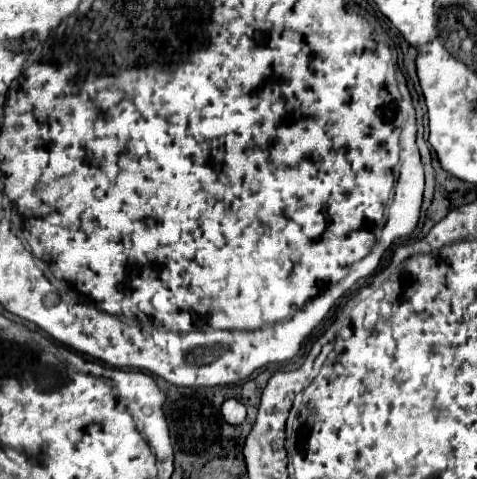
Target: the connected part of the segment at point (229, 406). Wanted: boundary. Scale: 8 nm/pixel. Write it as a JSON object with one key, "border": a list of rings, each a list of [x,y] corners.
{"border":[[[228,399],[222,405],[222,415],[230,425],[240,425],[246,419],[246,407],[238,399]]]}

